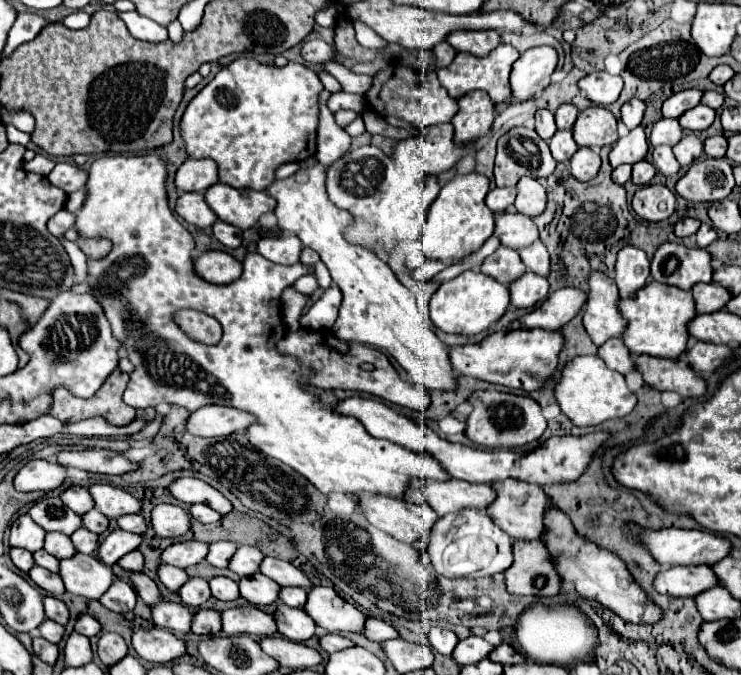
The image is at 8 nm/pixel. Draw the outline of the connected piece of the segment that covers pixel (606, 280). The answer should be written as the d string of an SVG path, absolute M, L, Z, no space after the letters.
M591 273L589 275L591 293L587 295L587 303L583 307L585 317L583 325L597 347L613 337L623 337L627 329L627 321L623 319L617 303L619 303L619 289L611 277L605 273Z

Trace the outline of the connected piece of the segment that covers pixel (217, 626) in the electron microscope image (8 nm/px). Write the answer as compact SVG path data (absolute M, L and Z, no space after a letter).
M199 609L193 621L193 633L197 635L217 635L221 633L221 615L211 609Z

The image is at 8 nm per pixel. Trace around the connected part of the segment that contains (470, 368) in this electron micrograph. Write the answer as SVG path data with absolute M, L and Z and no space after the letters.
M517 329L507 333L491 333L481 343L463 345L451 349L451 363L455 371L467 377L477 377L495 385L503 385L509 389L521 391L537 391L541 389L549 377L557 371L559 353L565 341L559 331L547 329Z

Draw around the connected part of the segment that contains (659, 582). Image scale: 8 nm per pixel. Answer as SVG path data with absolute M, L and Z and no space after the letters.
M707 565L697 567L667 567L655 579L655 589L675 597L697 597L699 593L719 587L719 579Z

